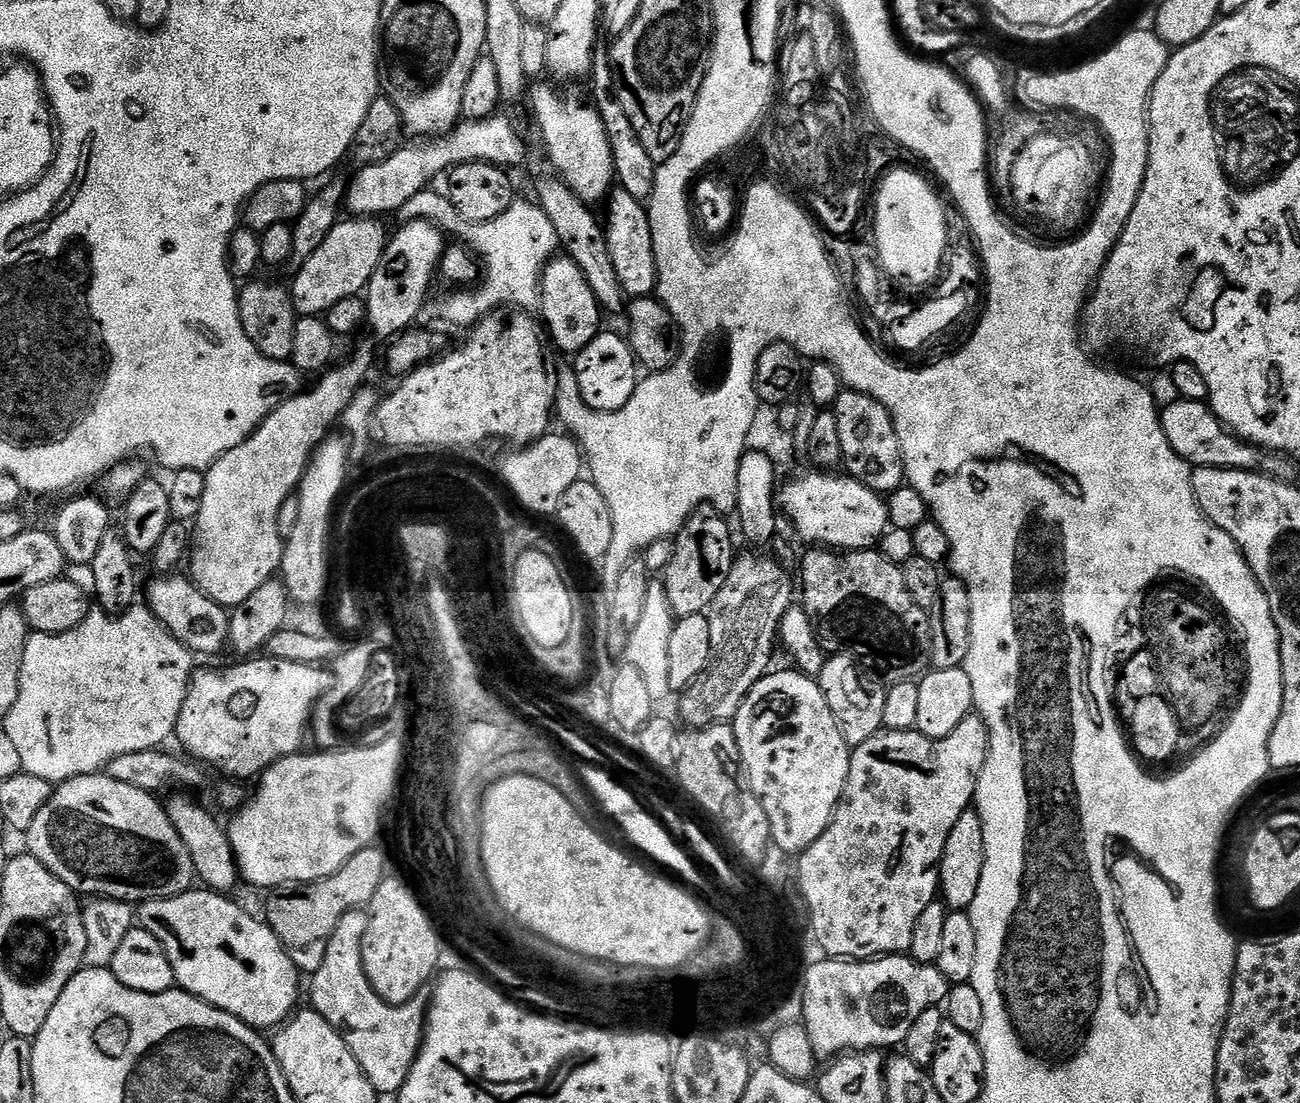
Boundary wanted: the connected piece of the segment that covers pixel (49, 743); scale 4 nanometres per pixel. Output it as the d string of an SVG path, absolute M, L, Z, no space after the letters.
M143 603L133 604L130 610L126 610L121 616L109 616L107 612L99 610L89 611L88 616L74 630L66 630L62 634L46 634L45 632L32 632L26 642L26 654L22 654L22 678L18 690L18 702L14 702L14 710L6 718L2 725L2 731L14 742L18 755L22 758L24 771L32 776L46 776L53 782L68 779L69 776L95 776L101 770L107 769L108 763L122 754L134 754L151 748L159 749L169 739L173 739L176 731L178 714L182 708L182 702L188 693L188 681L194 671L193 653L188 651L186 645L178 642L174 634Z

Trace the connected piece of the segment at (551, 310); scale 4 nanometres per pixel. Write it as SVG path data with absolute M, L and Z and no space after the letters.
M553 258L549 260L546 267L544 267L544 271L541 272L540 284L538 287L538 309L539 308L540 308L540 316L541 316L541 317L539 316L539 319L542 321L542 324L543 324L542 319L544 319L545 325L543 324L543 327L546 329L546 332L547 332L546 327L548 327L548 332L550 335L552 335L553 342L556 343L557 346L560 347L562 351L569 352L569 354L575 354L575 353L580 352L602 330L602 324L600 324L600 316L602 317L601 306L599 303L597 303L596 299L594 298L594 292L590 290L590 284L586 282L586 278L582 274L582 270L578 270L578 266L576 265L576 263L567 258Z

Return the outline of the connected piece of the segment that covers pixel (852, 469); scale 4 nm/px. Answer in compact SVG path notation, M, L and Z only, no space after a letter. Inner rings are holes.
M841 391L831 412L838 418L838 439L842 441L842 468L853 480L881 494L893 492L905 483L904 459L892 416L870 394Z

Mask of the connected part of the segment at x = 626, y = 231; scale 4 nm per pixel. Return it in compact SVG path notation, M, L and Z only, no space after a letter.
M616 186L606 197L608 220L603 221L606 242L610 250L610 262L614 262L614 274L622 286L625 297L648 298L656 290L656 263L654 262L654 238L650 234L647 207L622 187Z

